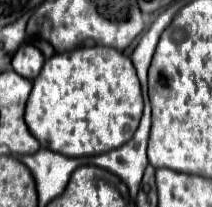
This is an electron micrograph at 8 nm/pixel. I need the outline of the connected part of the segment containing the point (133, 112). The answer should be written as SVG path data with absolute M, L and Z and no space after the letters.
M107 46L77 48L45 60L25 106L29 132L41 146L65 156L95 156L131 140L143 114L143 96L131 60Z

